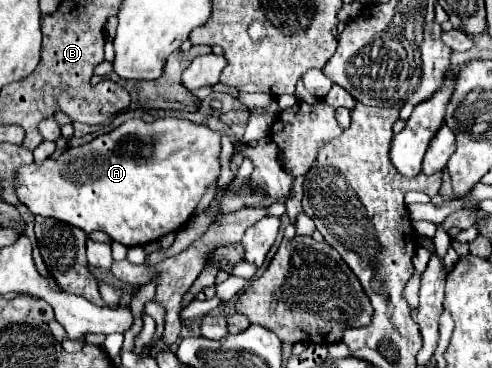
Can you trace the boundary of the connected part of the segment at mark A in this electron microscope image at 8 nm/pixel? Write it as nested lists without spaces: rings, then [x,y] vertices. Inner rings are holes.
[[[180,117],[154,119],[152,123],[146,123],[142,119],[128,119],[114,131],[96,137],[86,145],[66,149],[56,161],[46,159],[40,167],[22,167],[16,175],[16,191],[20,201],[34,215],[54,217],[86,233],[104,231],[112,241],[118,241],[126,247],[148,245],[188,223],[206,189],[216,183],[220,175],[218,157],[220,133],[212,131],[208,125]]]

